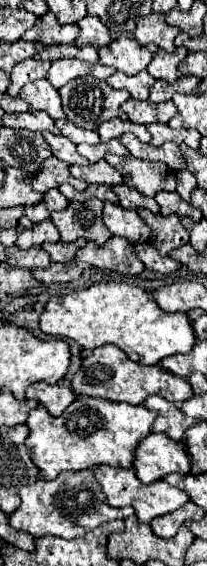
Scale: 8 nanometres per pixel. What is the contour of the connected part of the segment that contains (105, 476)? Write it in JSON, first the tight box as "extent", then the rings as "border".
{"extent":[95,465,189,523],"border":[[[99,465],[95,469],[95,477],[97,477],[97,481],[103,489],[103,495],[107,497],[107,505],[111,505],[111,507],[133,507],[135,515],[141,523],[149,523],[155,517],[173,513],[175,509],[183,507],[189,501],[189,497],[181,489],[177,489],[177,487],[173,487],[173,485],[161,481],[161,479],[155,481],[155,483],[143,485],[135,477],[135,473],[131,473],[131,469],[113,469],[113,467],[107,467],[107,465]]]}

